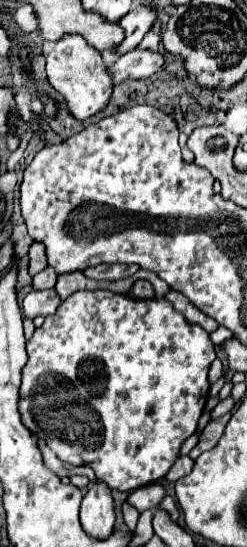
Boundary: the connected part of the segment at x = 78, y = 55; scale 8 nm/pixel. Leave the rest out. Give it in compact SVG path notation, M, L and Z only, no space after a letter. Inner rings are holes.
M78 34L62 36L54 44L54 48L46 54L46 72L48 72L48 82L54 86L58 94L64 96L70 112L78 120L86 120L88 116L96 114L108 104L112 92L112 80L106 74L106 66L102 62L100 52L92 48L82 36Z

